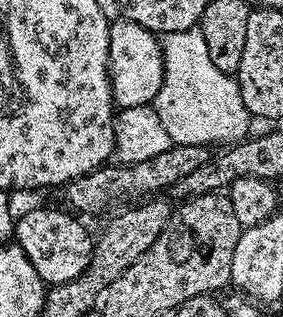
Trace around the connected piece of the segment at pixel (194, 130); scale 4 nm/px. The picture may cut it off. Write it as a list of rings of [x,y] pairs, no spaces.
[[[201,28],[164,33],[160,40],[164,79],[152,104],[171,142],[176,145],[229,147],[245,141],[251,132],[250,112],[244,107],[237,80],[212,63]]]

